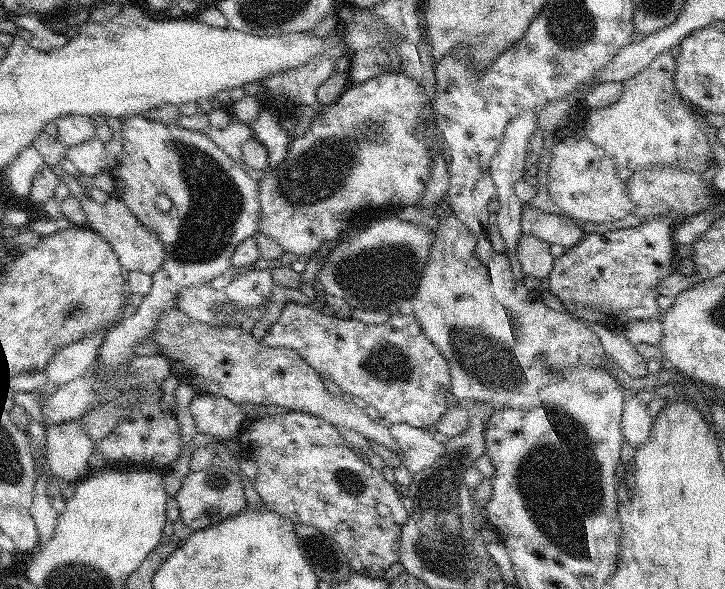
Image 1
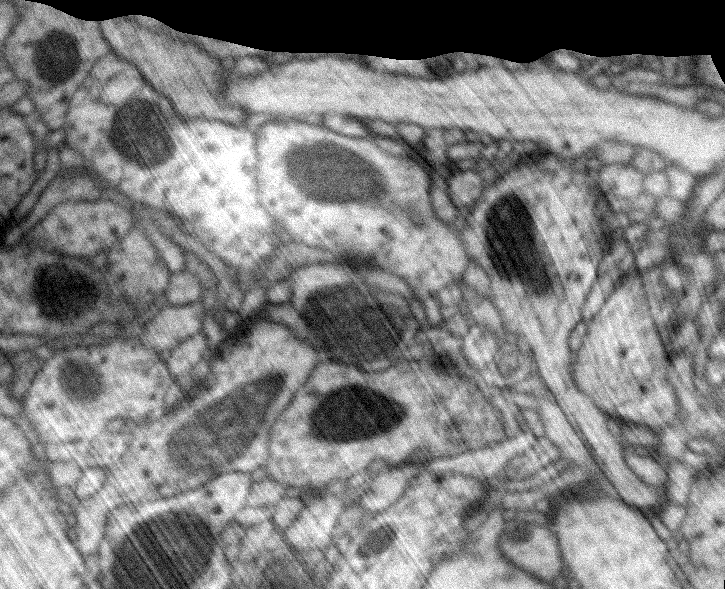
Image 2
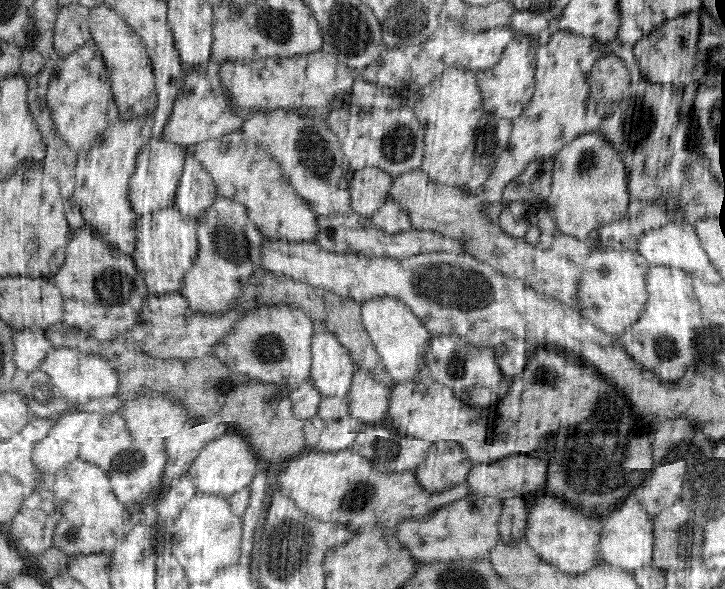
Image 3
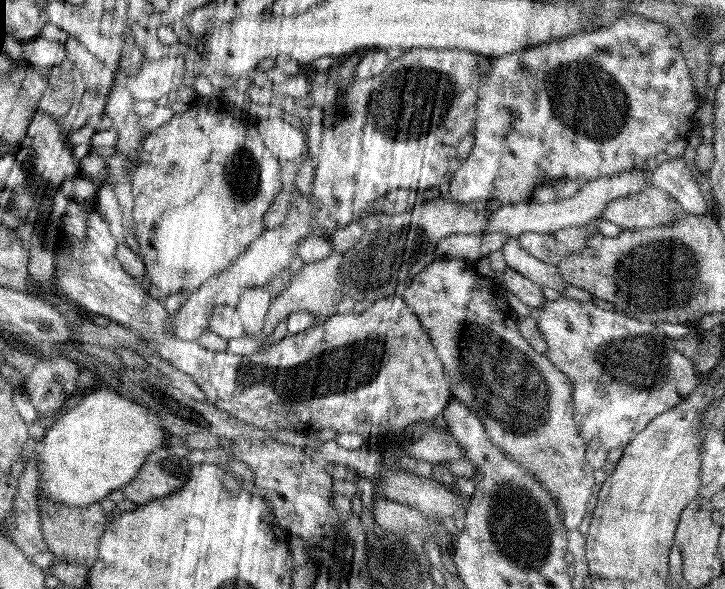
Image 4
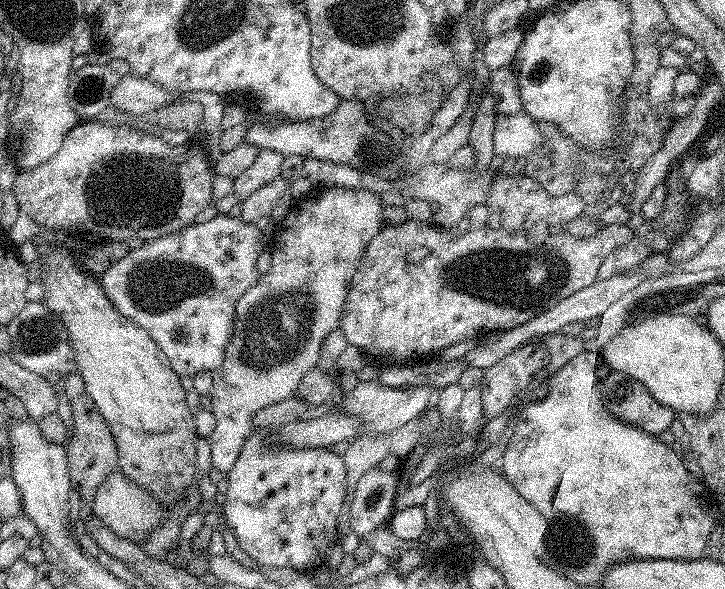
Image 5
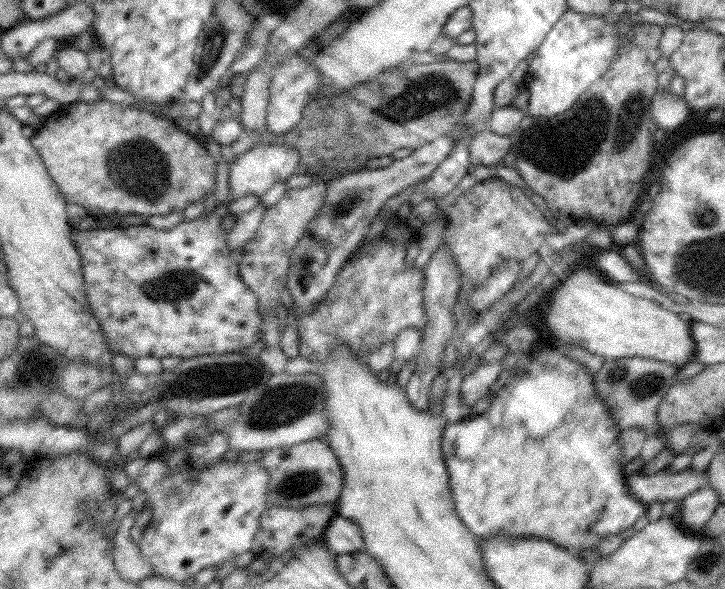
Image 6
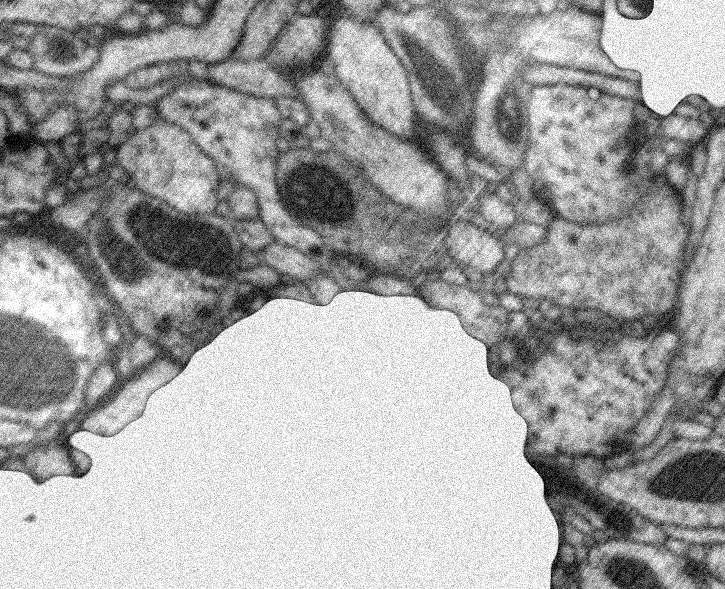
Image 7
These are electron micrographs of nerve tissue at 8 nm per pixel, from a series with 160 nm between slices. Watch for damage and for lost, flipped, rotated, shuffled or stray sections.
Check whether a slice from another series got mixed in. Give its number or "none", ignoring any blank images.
3

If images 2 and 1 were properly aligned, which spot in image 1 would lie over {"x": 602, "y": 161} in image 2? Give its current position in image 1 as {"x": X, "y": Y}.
{"x": 101, "y": 128}

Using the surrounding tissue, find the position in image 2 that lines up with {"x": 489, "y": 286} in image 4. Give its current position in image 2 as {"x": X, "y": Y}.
{"x": 221, "y": 348}

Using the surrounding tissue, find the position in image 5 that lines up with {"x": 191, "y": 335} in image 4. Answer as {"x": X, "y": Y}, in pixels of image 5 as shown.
{"x": 610, "y": 214}

